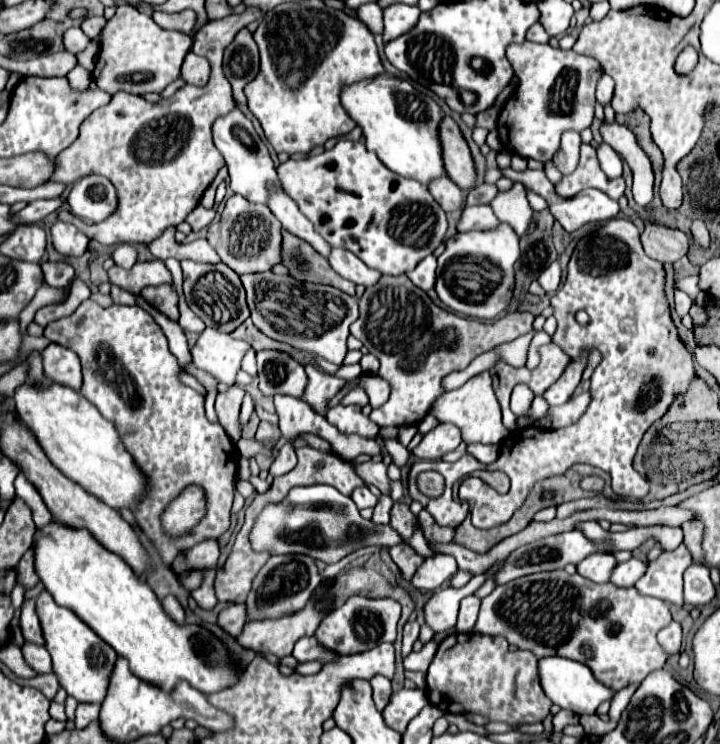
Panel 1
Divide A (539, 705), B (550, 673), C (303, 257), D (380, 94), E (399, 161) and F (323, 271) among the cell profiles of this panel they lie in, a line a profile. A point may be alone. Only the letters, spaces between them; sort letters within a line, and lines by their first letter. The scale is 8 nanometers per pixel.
A
B
C F
D E

